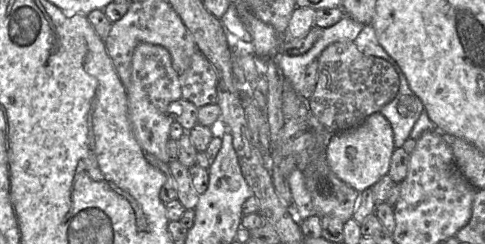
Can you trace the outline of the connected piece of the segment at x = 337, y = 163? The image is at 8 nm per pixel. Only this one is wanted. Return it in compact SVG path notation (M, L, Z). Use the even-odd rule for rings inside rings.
M376 112L355 128L332 135L327 142L325 155L334 174L360 193L388 174L394 149L392 126L385 116Z

